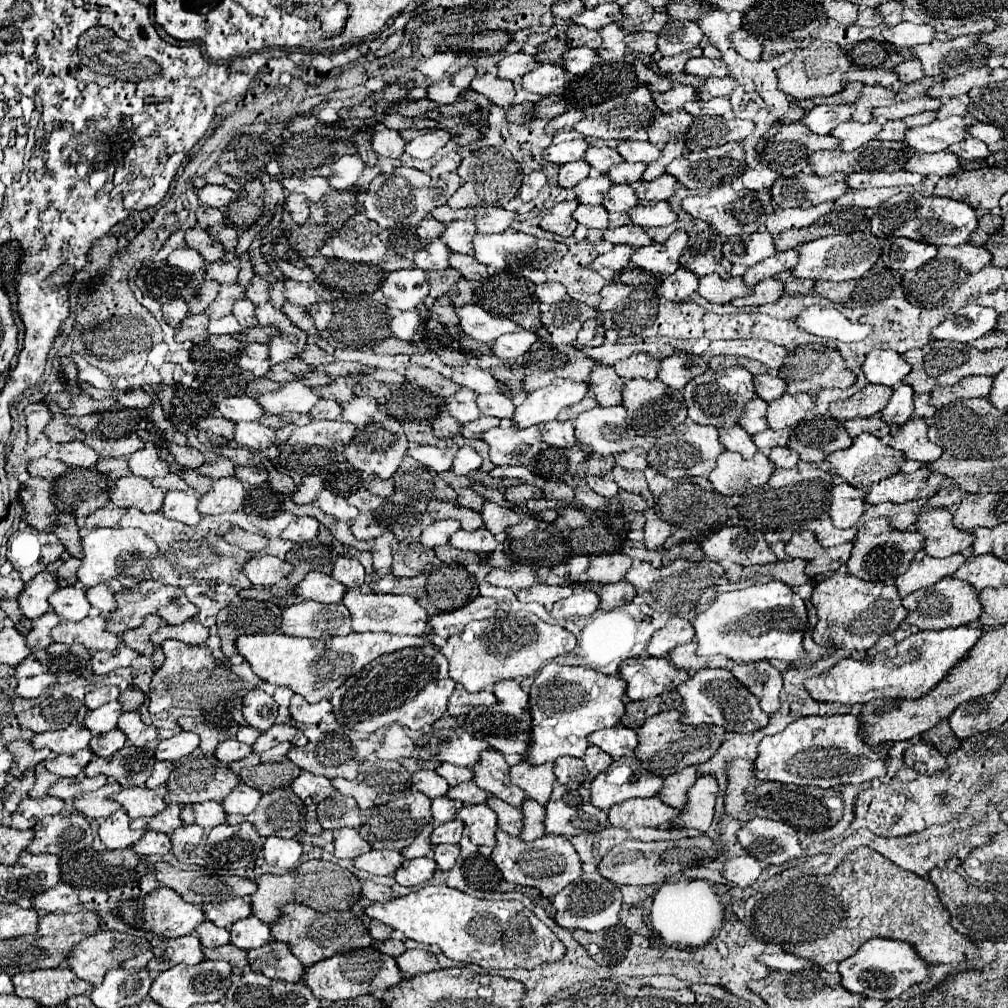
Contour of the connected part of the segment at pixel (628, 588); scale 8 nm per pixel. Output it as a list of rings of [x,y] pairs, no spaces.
[[[625,580],[615,584],[603,584],[599,590],[599,608],[613,610],[625,602],[631,602],[633,598],[635,598],[635,588]]]

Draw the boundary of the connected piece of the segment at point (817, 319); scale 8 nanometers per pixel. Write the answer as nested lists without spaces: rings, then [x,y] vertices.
[[[827,306],[803,308],[801,314],[795,318],[795,322],[801,330],[805,330],[809,334],[815,334],[821,338],[833,338],[833,340],[841,340],[841,342],[863,340],[873,330],[869,324],[851,322],[839,310],[827,308]]]

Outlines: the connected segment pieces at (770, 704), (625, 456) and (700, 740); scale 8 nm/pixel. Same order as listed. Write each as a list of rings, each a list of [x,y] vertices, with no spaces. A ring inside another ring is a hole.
[[[767,660],[755,664],[737,664],[731,668],[731,674],[761,702],[761,710],[773,714],[779,710],[779,692],[783,686],[781,672],[771,666]]]
[[[635,446],[635,448],[631,448],[629,452],[619,454],[619,456],[615,458],[615,464],[621,466],[621,468],[625,468],[625,470],[647,470],[649,466],[647,466],[645,458],[647,458],[647,452],[645,452],[643,448]]]
[[[659,712],[655,716],[649,716],[641,728],[637,728],[639,736],[639,748],[635,748],[635,758],[647,768],[649,772],[655,772],[657,776],[669,776],[685,766],[695,766],[699,762],[707,762],[717,748],[721,746],[725,730],[717,726],[685,726],[679,722],[679,712]]]

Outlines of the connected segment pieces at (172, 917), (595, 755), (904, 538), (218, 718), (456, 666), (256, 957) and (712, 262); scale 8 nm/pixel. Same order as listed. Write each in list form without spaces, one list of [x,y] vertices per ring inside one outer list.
[[[159,886],[157,892],[149,892],[143,900],[131,900],[131,904],[119,904],[117,916],[133,928],[153,932],[153,934],[159,934],[159,936],[165,936],[165,938],[187,936],[195,930],[195,926],[201,920],[205,920],[205,914],[203,914],[201,906],[185,902],[177,892],[173,892],[167,886]]]
[[[589,746],[587,756],[583,758],[571,758],[563,756],[555,760],[553,764],[553,774],[559,784],[567,782],[591,782],[599,772],[607,770],[611,764],[611,756],[603,752],[599,746]]]
[[[873,518],[873,520],[863,522],[861,528],[857,530],[857,536],[853,540],[851,558],[847,560],[847,568],[859,580],[891,584],[893,578],[897,578],[899,574],[903,574],[909,568],[911,560],[915,558],[915,554],[921,548],[923,548],[923,536],[919,536],[919,532],[891,530],[887,520]]]
[[[207,712],[203,716],[181,716],[177,720],[181,730],[191,730],[201,738],[201,752],[213,752],[225,738],[235,738],[239,726],[229,712]]]
[[[519,610],[501,618],[471,622],[461,634],[449,636],[441,654],[449,662],[449,676],[459,682],[467,692],[491,688],[503,678],[533,676],[541,670],[545,660],[567,654],[575,648],[575,636],[561,628],[539,620],[535,614]]]
[[[267,942],[261,948],[249,950],[247,962],[253,972],[265,974],[267,978],[277,978],[285,982],[299,982],[303,976],[303,964],[291,954],[289,946],[283,942]]]
[[[711,230],[699,232],[689,238],[687,248],[679,258],[679,264],[681,268],[695,272],[695,276],[707,276],[715,272],[723,278],[729,278],[731,264],[723,258],[721,246],[723,246],[721,236],[711,234]]]

